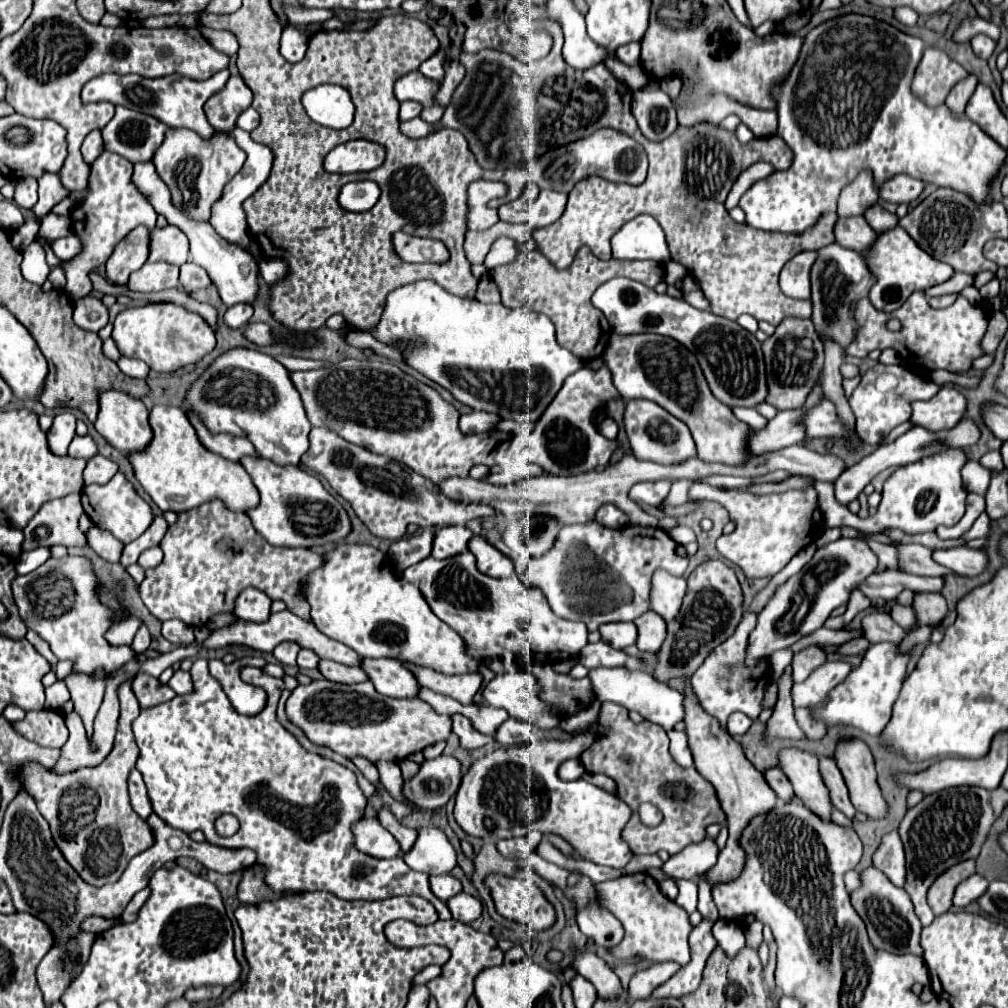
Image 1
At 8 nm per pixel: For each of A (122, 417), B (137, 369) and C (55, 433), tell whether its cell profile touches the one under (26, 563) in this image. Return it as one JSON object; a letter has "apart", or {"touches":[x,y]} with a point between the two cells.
{"A":"apart","B":"apart","C":"apart"}

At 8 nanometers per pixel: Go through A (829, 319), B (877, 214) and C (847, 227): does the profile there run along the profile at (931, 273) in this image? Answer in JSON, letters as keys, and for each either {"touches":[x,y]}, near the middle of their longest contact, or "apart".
{"A":{"touches":[870,271]},"B":{"touches":[887,229]},"C":{"touches":[871,245]}}

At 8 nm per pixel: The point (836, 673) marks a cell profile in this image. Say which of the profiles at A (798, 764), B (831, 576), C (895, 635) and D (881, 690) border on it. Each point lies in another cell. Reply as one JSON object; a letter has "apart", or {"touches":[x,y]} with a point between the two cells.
{"A":"apart","B":"apart","C":"apart","D":{"touches":[839,683]}}

